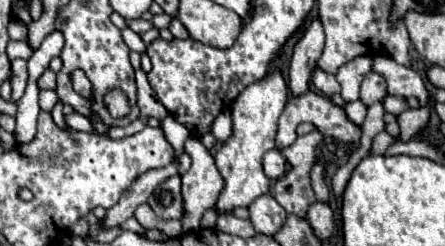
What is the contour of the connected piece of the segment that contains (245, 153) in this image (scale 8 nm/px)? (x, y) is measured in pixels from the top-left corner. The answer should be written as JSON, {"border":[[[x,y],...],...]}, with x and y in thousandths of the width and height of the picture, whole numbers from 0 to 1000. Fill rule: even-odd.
{"border":[[[611,276],[598,317],[562,341],[526,407],[526,423],[517,439],[526,537],[521,537],[517,569],[503,577],[494,593],[494,610],[485,610],[485,626],[481,626],[485,683],[503,732],[503,764],[481,837],[490,878],[521,870],[521,854],[539,846],[539,837],[562,837],[580,797],[602,780],[607,732],[589,691],[589,634],[602,610],[620,610],[620,577],[616,577],[620,512],[625,512],[625,480],[643,431],[643,407],[647,407],[647,358],[643,358],[634,301],[620,276]]]}

